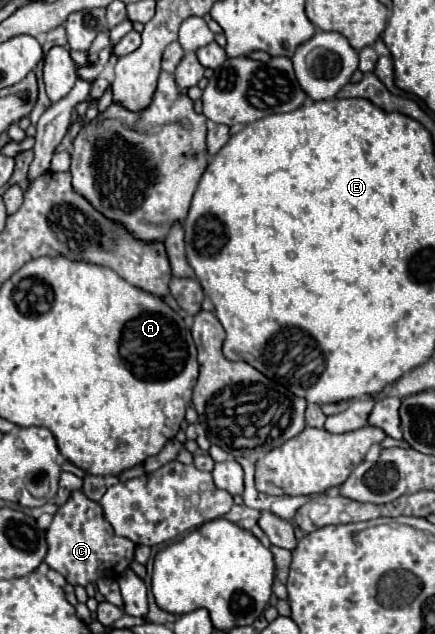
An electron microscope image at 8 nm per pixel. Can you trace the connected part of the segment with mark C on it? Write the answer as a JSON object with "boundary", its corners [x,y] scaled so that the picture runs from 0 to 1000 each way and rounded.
{"boundary":[[[168,774],[154,793],[145,793],[122,812],[122,825],[103,841],[113,869],[103,888],[136,901],[163,923],[218,920],[232,910],[269,913],[283,901],[297,897],[306,885],[310,856],[269,844],[260,831],[237,815],[237,800],[223,790],[209,790],[191,774]]]}

